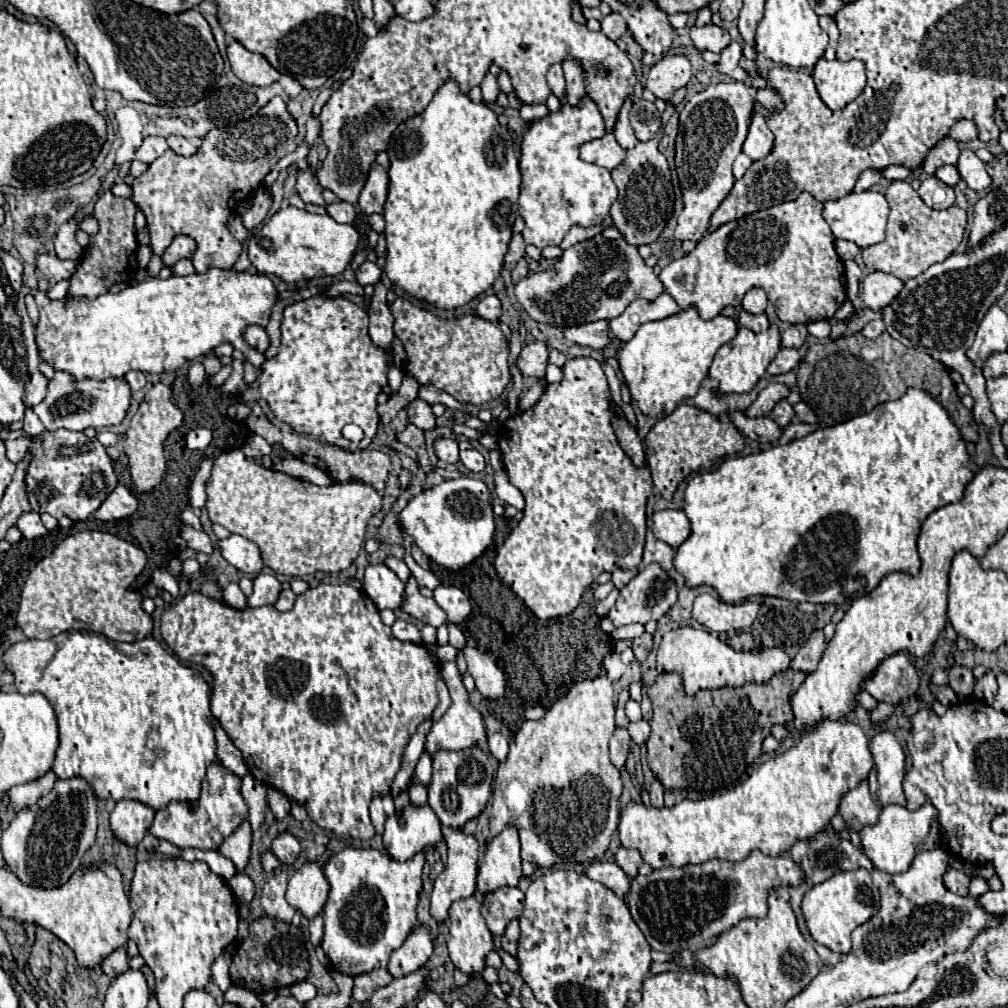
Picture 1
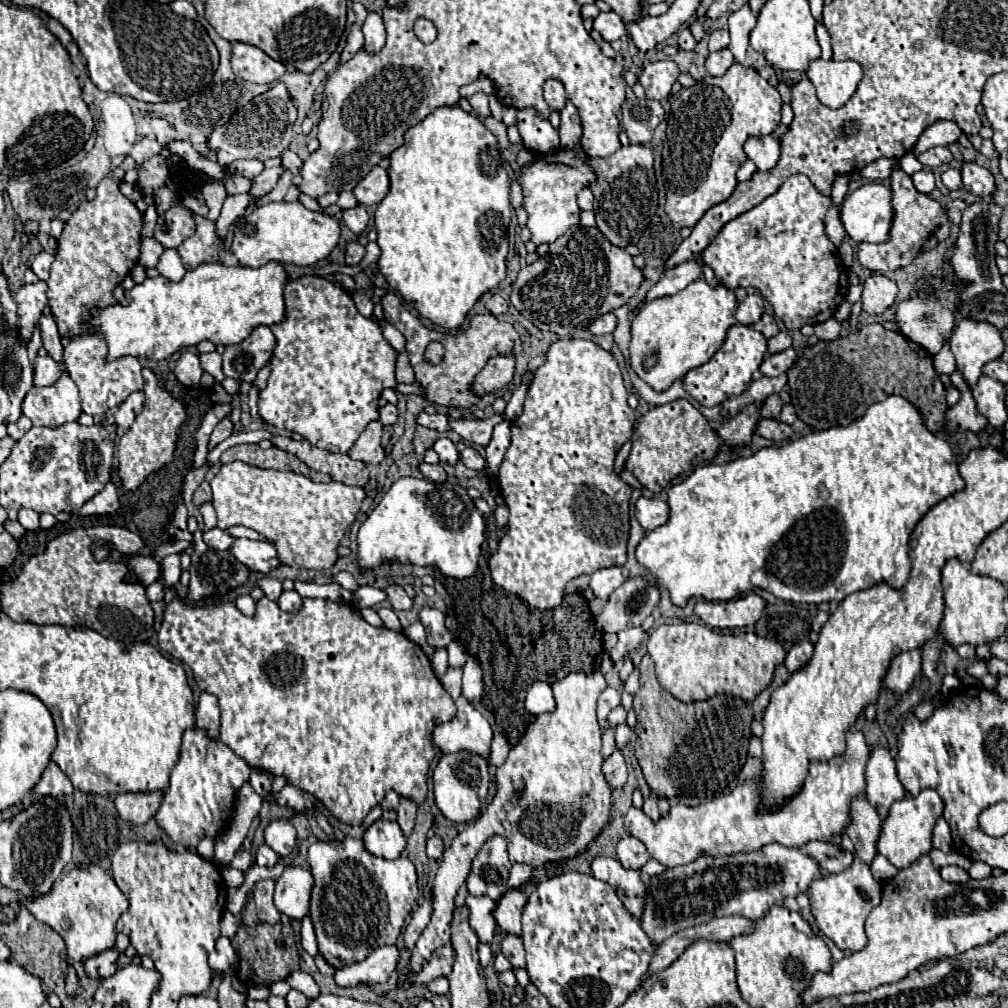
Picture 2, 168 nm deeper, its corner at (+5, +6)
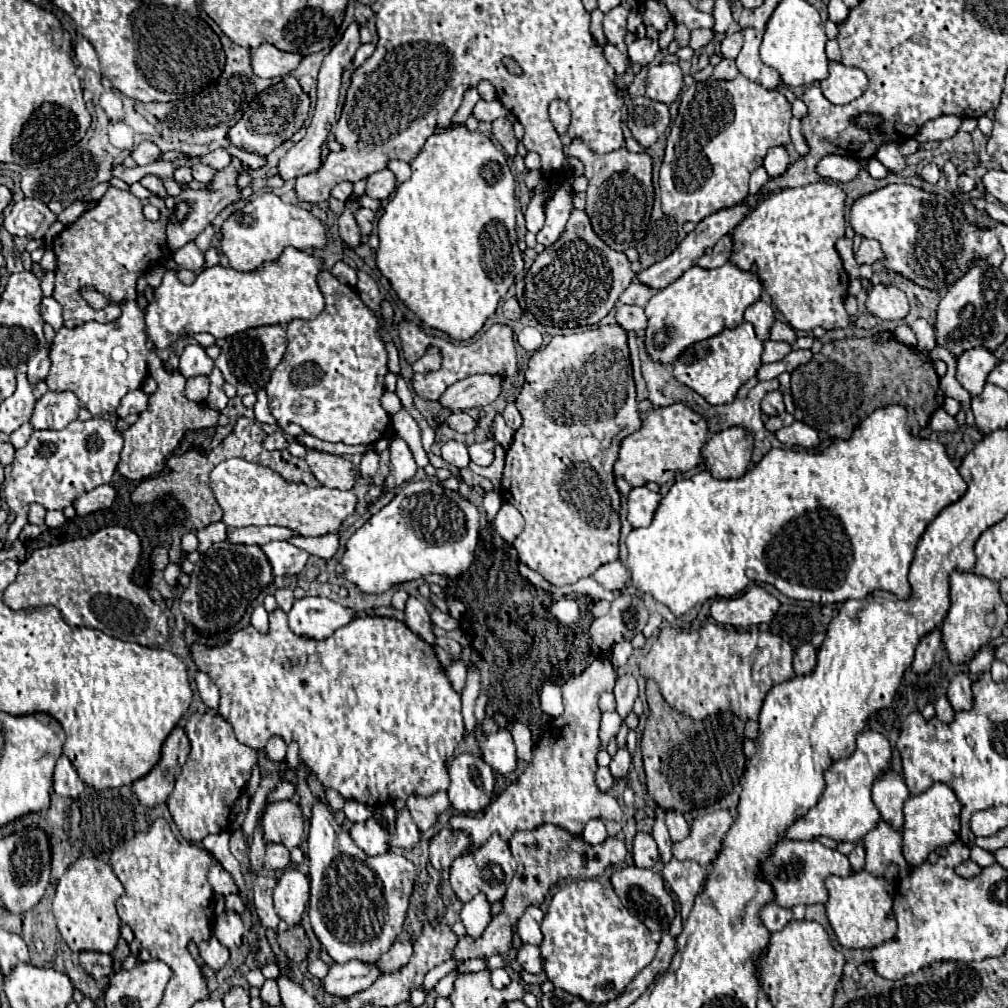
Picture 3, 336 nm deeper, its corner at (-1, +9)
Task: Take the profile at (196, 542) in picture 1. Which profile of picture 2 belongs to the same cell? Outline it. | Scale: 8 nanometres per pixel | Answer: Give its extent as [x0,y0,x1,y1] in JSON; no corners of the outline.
[204,528,232,550]

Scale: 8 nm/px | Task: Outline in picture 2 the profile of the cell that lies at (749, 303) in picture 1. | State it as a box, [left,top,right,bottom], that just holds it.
[736,294,764,326]

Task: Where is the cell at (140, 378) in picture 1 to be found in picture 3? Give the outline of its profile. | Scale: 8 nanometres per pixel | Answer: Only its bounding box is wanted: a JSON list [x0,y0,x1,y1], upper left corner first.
[46,301,148,417]

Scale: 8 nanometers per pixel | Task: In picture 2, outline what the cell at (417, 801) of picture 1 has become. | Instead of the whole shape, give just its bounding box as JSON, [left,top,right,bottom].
[398,798,416,836]

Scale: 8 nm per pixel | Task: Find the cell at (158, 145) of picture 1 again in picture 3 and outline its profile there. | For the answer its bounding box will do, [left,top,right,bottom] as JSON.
[130,141,160,165]

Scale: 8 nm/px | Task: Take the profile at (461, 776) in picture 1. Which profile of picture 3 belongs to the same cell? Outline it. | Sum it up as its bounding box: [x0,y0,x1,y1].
[448,753,494,813]

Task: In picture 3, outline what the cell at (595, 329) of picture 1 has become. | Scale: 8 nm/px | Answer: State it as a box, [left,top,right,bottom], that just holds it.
[616,305,648,331]

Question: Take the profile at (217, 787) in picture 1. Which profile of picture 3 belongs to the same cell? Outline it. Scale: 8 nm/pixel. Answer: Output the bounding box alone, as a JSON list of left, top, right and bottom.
[168,713,258,843]

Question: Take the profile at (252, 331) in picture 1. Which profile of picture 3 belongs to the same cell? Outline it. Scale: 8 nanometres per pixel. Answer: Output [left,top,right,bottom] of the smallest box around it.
[216,325,286,397]

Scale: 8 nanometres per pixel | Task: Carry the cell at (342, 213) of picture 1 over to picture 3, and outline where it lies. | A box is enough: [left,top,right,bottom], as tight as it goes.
[356,207,374,235]

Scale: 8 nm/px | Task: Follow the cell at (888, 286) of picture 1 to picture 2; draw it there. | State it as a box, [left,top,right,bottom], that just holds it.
[862,274,898,314]

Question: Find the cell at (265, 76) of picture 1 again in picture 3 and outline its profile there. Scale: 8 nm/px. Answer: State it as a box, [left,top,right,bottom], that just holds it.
[254,43,302,77]

